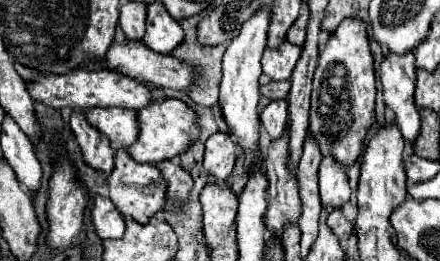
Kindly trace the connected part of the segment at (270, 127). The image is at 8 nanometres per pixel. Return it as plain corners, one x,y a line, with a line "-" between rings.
286,99
270,101
264,107
264,111
260,113
260,121
262,121
266,133
270,135
270,139
278,139
288,121
288,101

